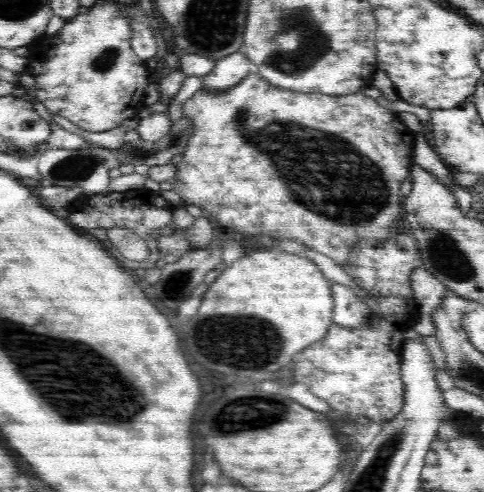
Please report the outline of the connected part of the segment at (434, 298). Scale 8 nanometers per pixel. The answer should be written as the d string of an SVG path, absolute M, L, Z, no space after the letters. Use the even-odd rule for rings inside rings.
M416 268L410 274L410 287L414 301L419 305L419 318L413 329L420 338L434 335L432 313L436 311L436 305L442 301L446 286L425 268Z

